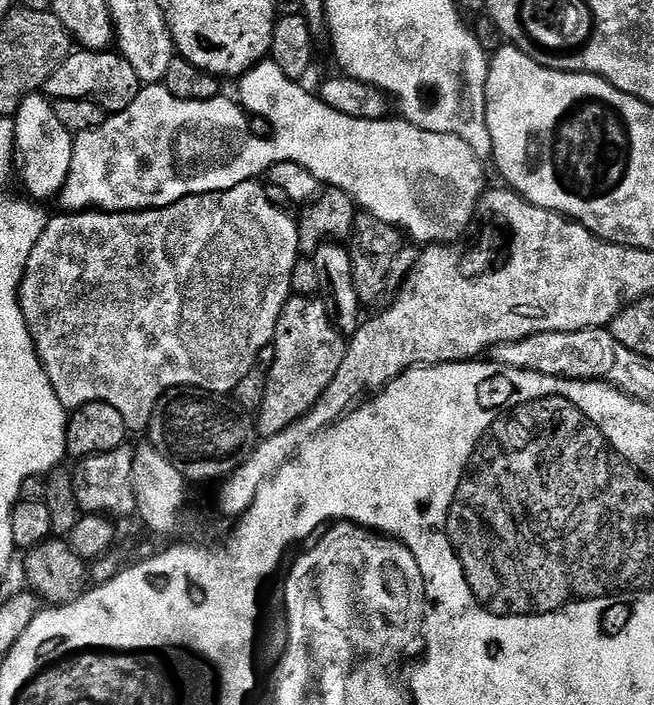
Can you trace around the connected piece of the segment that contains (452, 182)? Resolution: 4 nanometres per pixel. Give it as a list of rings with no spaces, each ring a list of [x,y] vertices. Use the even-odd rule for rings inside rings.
[[[260,62],[239,77],[239,103],[245,113],[261,116],[272,127],[276,141],[272,148],[297,169],[304,169],[321,185],[342,192],[357,209],[360,208],[373,220],[380,220],[388,227],[403,231],[419,246],[433,244],[451,245],[472,224],[477,215],[480,197],[486,191],[484,168],[476,152],[452,132],[433,132],[419,128],[403,118],[363,120],[342,114],[326,106],[323,100],[312,96],[303,83],[288,80],[282,70],[271,62]]]

